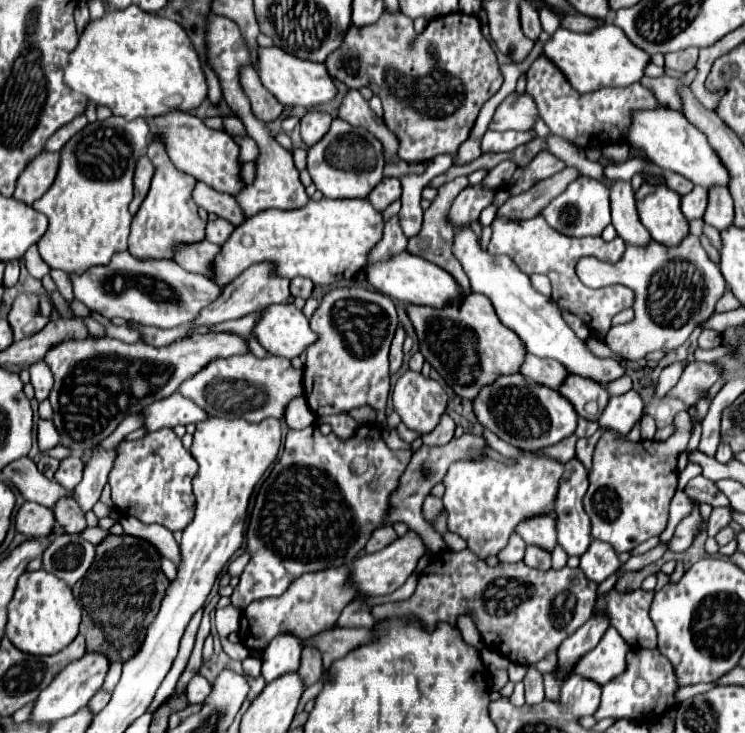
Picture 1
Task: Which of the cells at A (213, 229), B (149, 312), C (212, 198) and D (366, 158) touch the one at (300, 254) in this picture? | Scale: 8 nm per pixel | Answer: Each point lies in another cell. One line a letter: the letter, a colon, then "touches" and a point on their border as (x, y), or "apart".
A: touches (229, 237)
B: touches (217, 283)
C: touches (241, 223)
D: touches (345, 198)

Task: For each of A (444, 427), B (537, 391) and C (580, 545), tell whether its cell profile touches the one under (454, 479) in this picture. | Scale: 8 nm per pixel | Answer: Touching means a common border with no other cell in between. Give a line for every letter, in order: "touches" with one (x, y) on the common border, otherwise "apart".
A: apart
B: touches (532, 450)
C: touches (558, 488)

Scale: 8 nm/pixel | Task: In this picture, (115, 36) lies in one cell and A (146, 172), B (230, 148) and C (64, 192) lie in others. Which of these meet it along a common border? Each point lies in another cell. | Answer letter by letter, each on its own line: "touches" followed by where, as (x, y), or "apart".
A: apart
B: touches (169, 112)
C: touches (130, 119)

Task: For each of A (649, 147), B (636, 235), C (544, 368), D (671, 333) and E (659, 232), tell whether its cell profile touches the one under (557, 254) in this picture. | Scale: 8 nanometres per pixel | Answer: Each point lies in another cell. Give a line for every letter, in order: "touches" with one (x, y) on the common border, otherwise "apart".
A: apart
B: touches (621, 238)
C: apart
D: touches (604, 286)
E: apart

